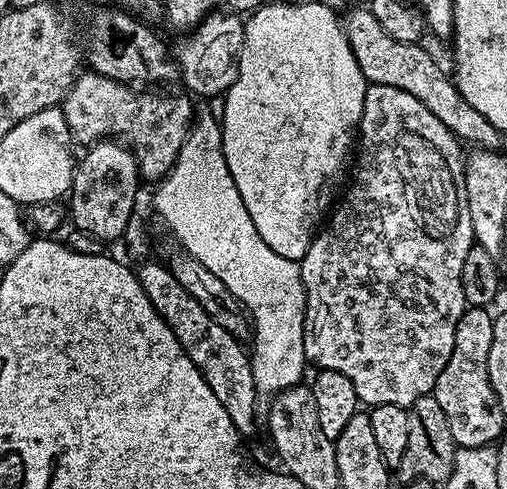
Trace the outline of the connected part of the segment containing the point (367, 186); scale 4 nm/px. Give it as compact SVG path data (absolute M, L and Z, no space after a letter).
M368 85L365 88L358 130L358 156L347 186L348 194L339 198L338 204L331 210L330 220L317 232L306 255L298 263L304 284L304 360L309 366L316 365L317 370L342 371L342 375L346 375L346 379L354 383L357 402L364 404L365 401L365 406L407 407L413 405L419 397L429 396L438 375L442 375L442 367L446 367L446 359L450 359L450 351L454 351L454 331L466 308L462 291L462 263L466 263L466 255L474 244L470 227L470 203L466 203L466 157L463 152L460 154L460 148L461 142L446 128L442 119L438 119L438 115L434 115L430 107L422 107L422 103L414 99L414 95L398 91L398 87L385 85Z

